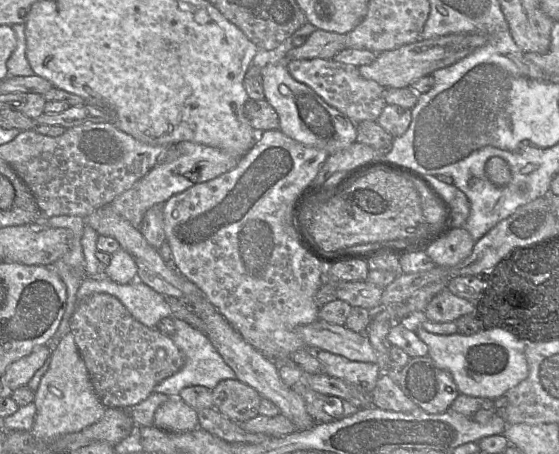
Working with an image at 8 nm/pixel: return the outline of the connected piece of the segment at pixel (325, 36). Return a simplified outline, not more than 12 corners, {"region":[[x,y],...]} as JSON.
{"region":[[315,30],[286,60],[333,59],[347,34]]}

